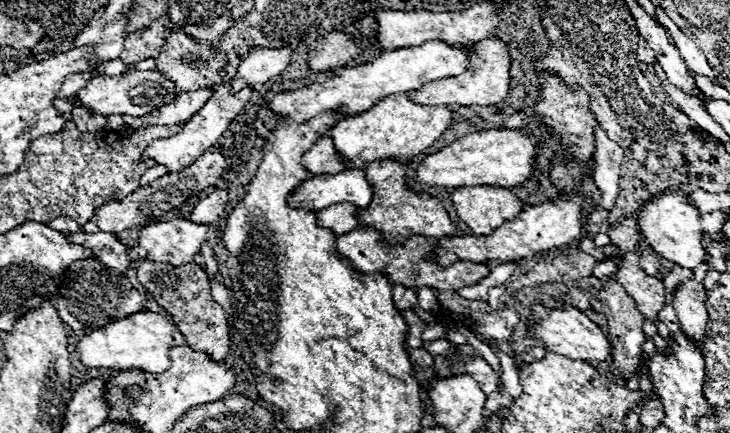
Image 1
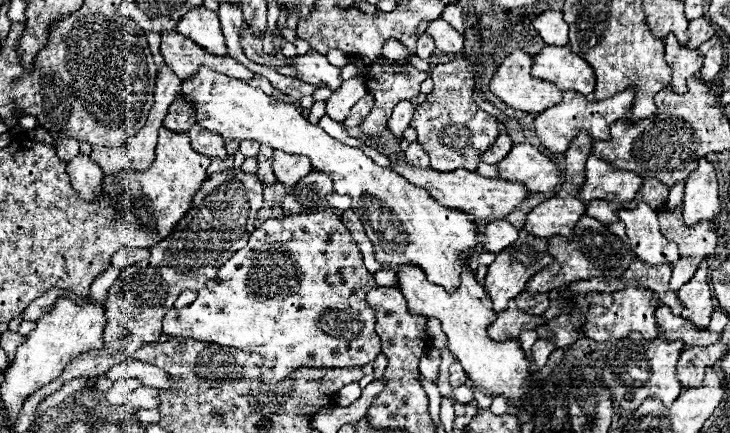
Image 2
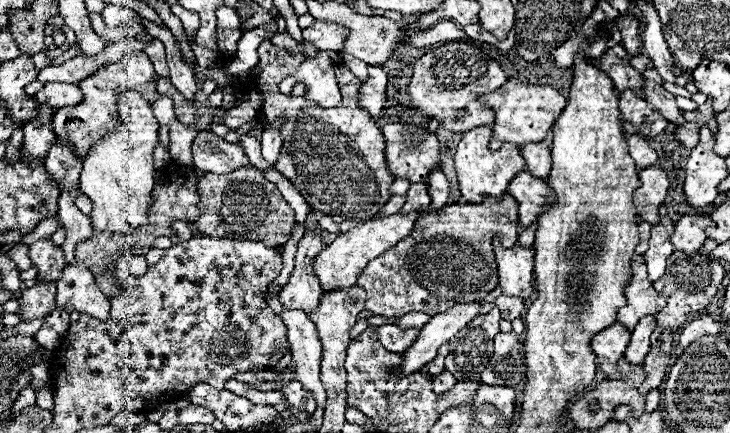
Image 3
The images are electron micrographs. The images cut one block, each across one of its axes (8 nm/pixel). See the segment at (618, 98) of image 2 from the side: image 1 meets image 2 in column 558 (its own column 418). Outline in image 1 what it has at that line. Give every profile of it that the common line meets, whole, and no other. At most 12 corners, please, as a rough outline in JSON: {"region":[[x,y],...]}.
{"region":[[394,94],[328,132],[354,168],[408,160],[450,128],[450,106]]}

